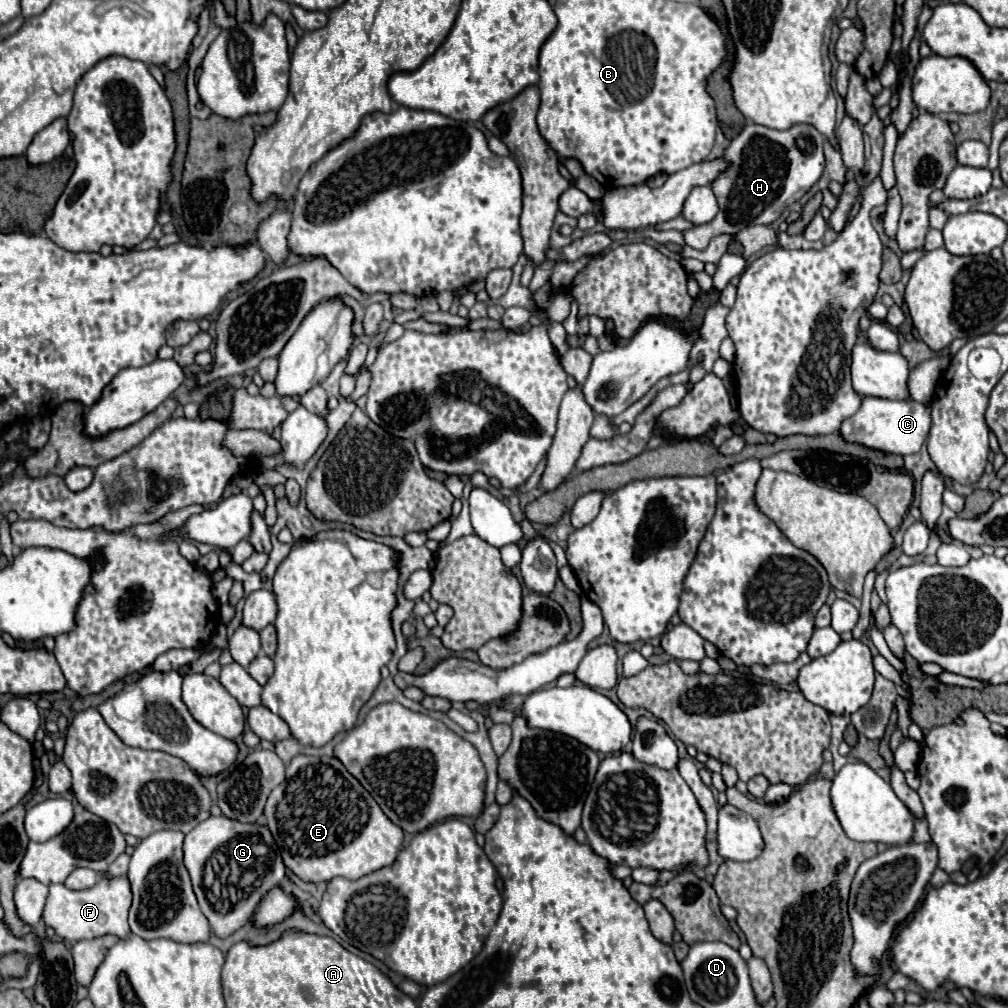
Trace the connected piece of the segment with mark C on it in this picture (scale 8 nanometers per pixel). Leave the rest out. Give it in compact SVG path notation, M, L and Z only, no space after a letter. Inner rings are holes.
M864 397L860 411L856 411L856 415L848 417L842 423L840 433L850 443L862 443L866 447L880 449L886 453L896 453L896 455L910 455L920 451L920 447L928 437L930 425L932 425L930 405L926 403L916 403L912 399L892 401L880 397Z

